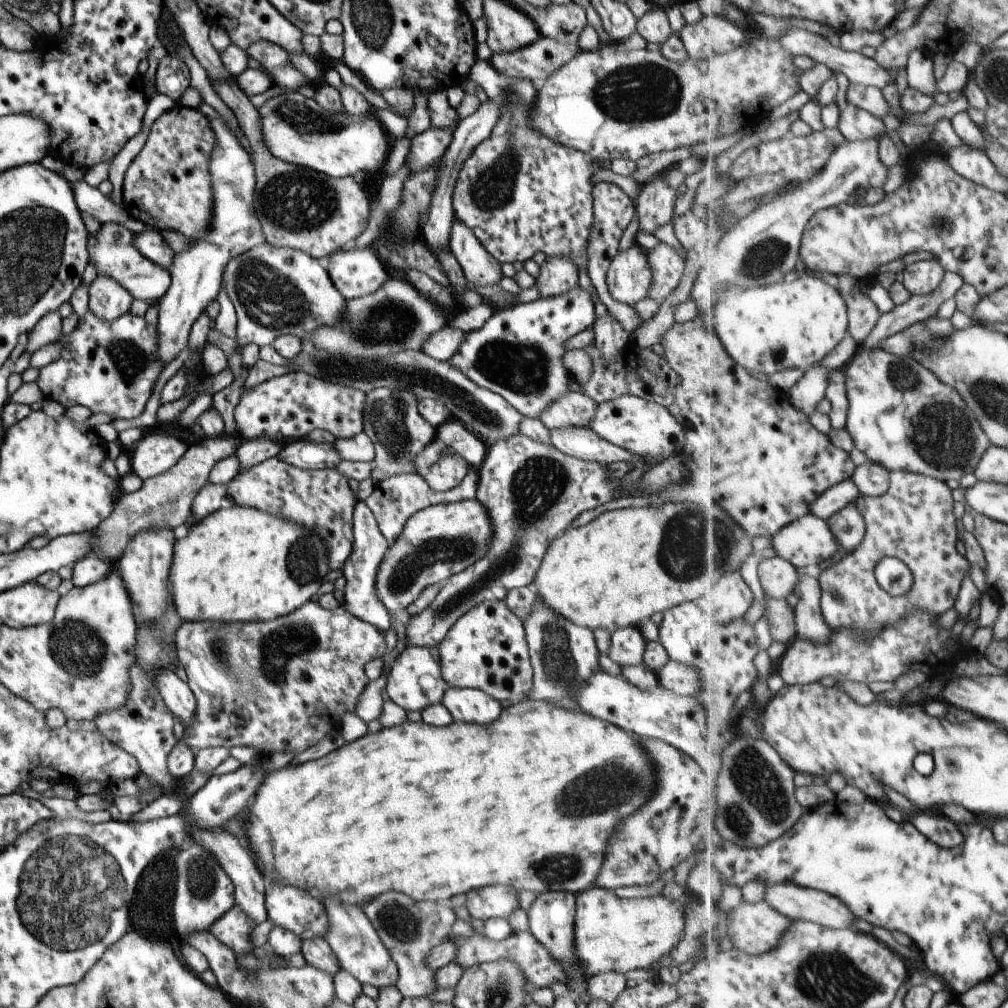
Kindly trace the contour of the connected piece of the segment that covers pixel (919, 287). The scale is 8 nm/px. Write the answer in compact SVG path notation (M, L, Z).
M938 259L918 261L905 268L904 282L913 295L929 296L942 286L946 273Z

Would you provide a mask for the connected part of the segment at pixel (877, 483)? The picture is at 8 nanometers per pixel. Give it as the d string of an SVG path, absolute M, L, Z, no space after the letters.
M870 461L866 466L857 466L853 479L865 496L884 496L890 490L892 471L883 464Z

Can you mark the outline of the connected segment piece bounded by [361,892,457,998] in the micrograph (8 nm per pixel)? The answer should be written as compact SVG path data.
M382 892L361 908L396 963L399 977L395 987L403 997L428 997L438 990L434 984L436 970L426 966L426 958L436 946L451 936L452 926L457 919L452 908L449 901L414 902L399 892Z

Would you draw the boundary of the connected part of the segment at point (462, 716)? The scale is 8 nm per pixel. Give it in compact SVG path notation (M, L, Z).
M452 688L444 692L442 704L450 711L454 721L472 724L492 724L498 720L502 706L498 699L480 689Z

